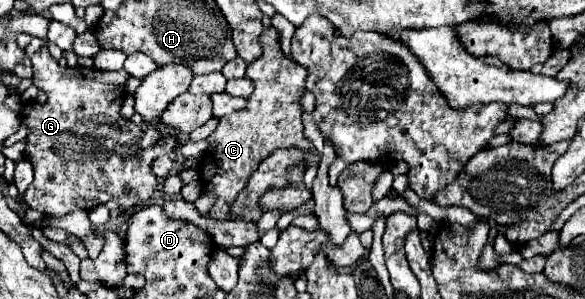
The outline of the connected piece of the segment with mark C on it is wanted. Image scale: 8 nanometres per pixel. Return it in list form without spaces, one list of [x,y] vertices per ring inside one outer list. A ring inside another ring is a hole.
[[[273,26],[265,30],[259,40],[263,54],[259,60],[247,66],[247,78],[253,80],[255,92],[247,98],[247,106],[243,110],[219,118],[215,132],[207,138],[209,148],[199,162],[199,174],[201,174],[199,180],[203,184],[203,194],[217,196],[213,208],[209,210],[209,216],[215,220],[235,220],[235,216],[231,214],[231,204],[235,202],[239,190],[245,188],[249,176],[257,170],[261,160],[271,156],[277,148],[299,148],[307,152],[315,150],[315,146],[303,136],[303,124],[301,124],[303,108],[299,106],[299,98],[305,92],[305,78],[307,78],[305,68],[283,56],[279,48],[279,34]],[[271,88],[273,88],[273,96],[271,96]]]

